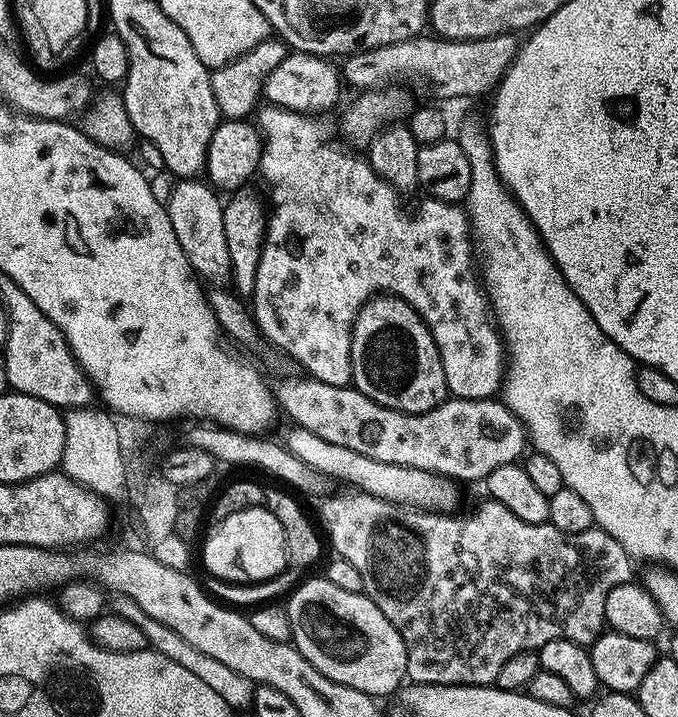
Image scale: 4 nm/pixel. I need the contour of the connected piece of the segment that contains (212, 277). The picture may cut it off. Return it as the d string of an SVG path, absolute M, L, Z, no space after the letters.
M192 178L177 181L169 200L166 200L166 207L175 237L178 238L178 244L190 262L193 272L205 283L208 281L212 282L211 285L220 286L224 284L222 283L224 278L229 279L232 274L229 247L226 244L223 203L218 200L216 196L218 194L207 183L204 185L200 182L202 181Z

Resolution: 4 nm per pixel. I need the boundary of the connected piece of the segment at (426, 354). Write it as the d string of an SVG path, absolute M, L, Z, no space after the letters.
M384 324L379 334L360 340L360 344L350 342L350 358L352 359L351 383L366 398L399 412L428 412L449 399L448 383L442 366L442 358L434 338L428 340L432 332L428 329L424 336L414 336L404 328L404 324Z

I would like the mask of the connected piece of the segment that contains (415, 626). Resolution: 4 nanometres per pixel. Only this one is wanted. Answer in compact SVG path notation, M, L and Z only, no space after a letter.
M352 494L356 496L334 496L329 495L327 499L323 501L325 503L320 508L320 520L324 523L324 528L328 531L326 534L327 543L332 543L332 548L337 557L346 562L352 563L358 570L358 574L362 574L362 582L364 583L364 595L374 601L378 606L378 610L382 610L382 614L386 614L386 618L390 618L390 622L394 626L394 630L398 630L398 634L402 634L402 642L406 646L406 654L408 655L408 674L407 679L413 684L475 684L477 686L492 686L495 685L498 678L498 670L502 670L502 666L506 666L506 662L510 662L510 658L514 658L516 654L522 654L523 652L536 652L542 646L546 646L546 642L555 640L557 638L561 640L569 640L570 642L578 642L585 646L591 646L596 643L597 638L605 631L606 625L604 622L604 611L606 610L606 594L610 594L610 590L614 590L614 586L619 584L627 584L633 579L632 566L628 558L627 552L620 544L621 541L615 536L611 536L609 532L604 531L599 526L593 526L585 530L585 532L579 532L578 534L570 534L569 532L563 532L554 527L550 523L546 524L531 524L530 522L522 522L520 518L514 514L510 514L510 510L506 510L506 506L502 506L498 501L488 498L485 499L485 504L481 508L477 516L470 516L466 520L455 520L455 515L452 514L427 514L419 510L404 510L401 511L400 520L396 520L396 512L398 512L397 505L385 504L383 500L376 500L373 496L365 496L360 494Z

